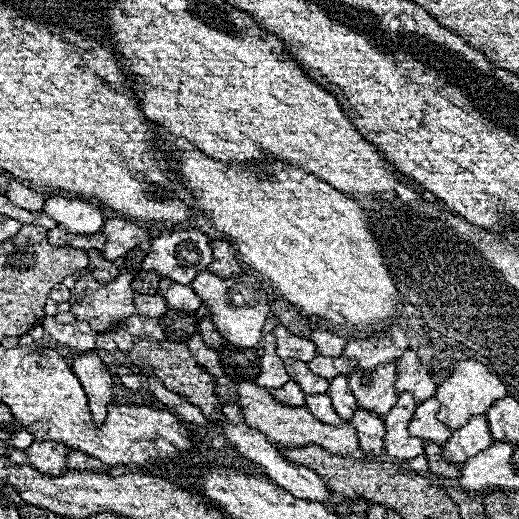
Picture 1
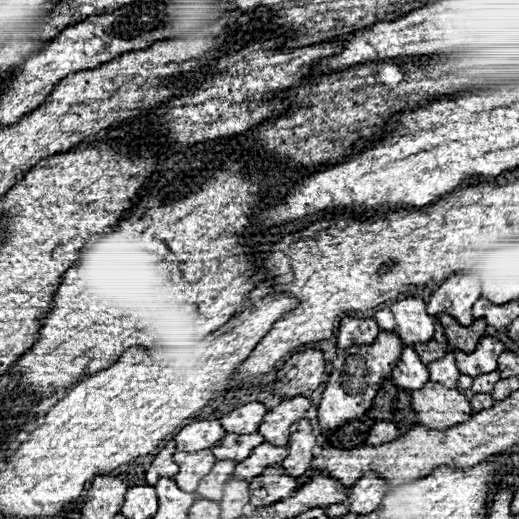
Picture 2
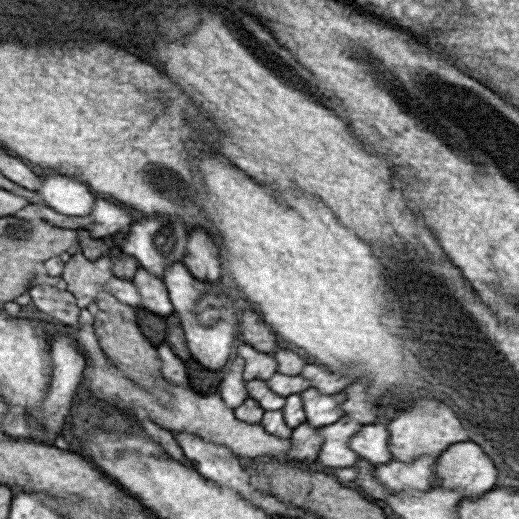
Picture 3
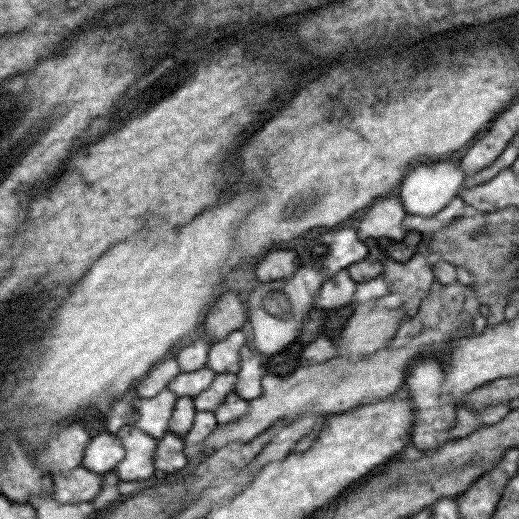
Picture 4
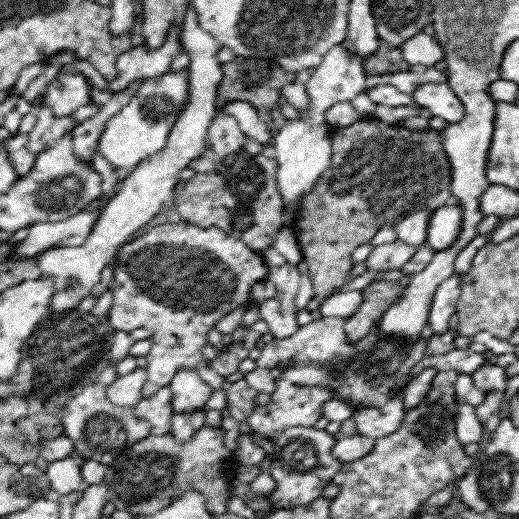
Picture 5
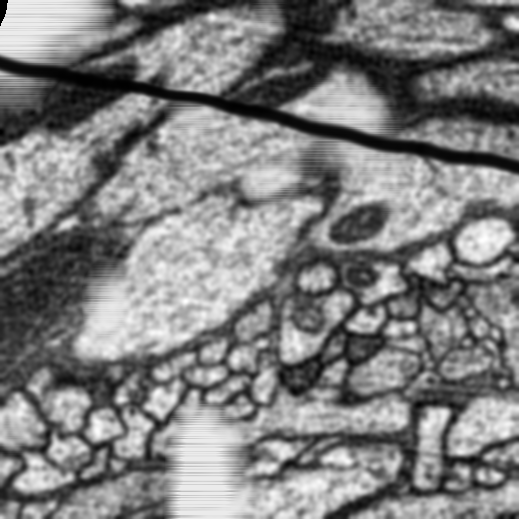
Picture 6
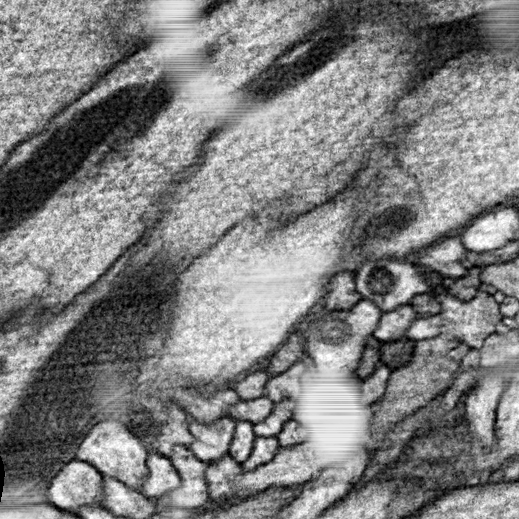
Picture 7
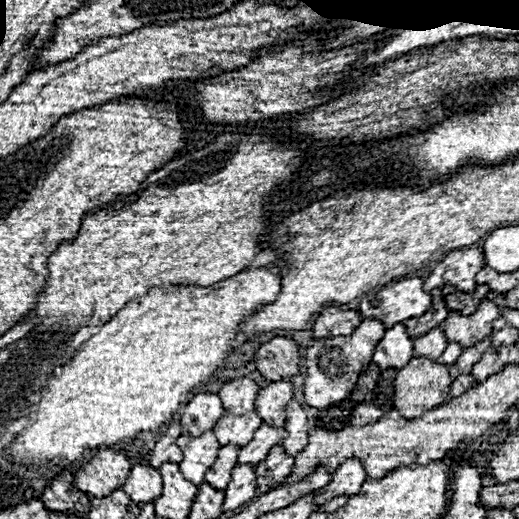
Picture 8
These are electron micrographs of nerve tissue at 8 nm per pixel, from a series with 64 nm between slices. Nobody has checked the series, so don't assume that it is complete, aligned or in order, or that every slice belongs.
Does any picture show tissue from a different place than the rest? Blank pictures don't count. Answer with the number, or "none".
5

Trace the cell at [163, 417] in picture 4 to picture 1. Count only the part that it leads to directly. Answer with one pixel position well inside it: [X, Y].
[375, 391]

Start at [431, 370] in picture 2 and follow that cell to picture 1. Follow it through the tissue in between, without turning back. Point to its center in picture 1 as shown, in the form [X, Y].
[152, 306]

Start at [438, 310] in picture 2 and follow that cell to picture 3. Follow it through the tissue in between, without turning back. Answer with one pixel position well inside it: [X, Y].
[108, 219]

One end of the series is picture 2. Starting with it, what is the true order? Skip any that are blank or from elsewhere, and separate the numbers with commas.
2, 8, 4, 6, 3, 7, 1

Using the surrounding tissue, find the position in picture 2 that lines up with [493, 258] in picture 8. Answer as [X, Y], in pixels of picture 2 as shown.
[485, 289]

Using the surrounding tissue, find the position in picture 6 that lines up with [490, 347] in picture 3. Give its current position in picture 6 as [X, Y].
[11, 286]

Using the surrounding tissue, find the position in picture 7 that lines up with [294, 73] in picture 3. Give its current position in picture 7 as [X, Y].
[251, 95]

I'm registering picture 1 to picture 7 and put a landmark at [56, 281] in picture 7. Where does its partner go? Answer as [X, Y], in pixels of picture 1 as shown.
[508, 218]

